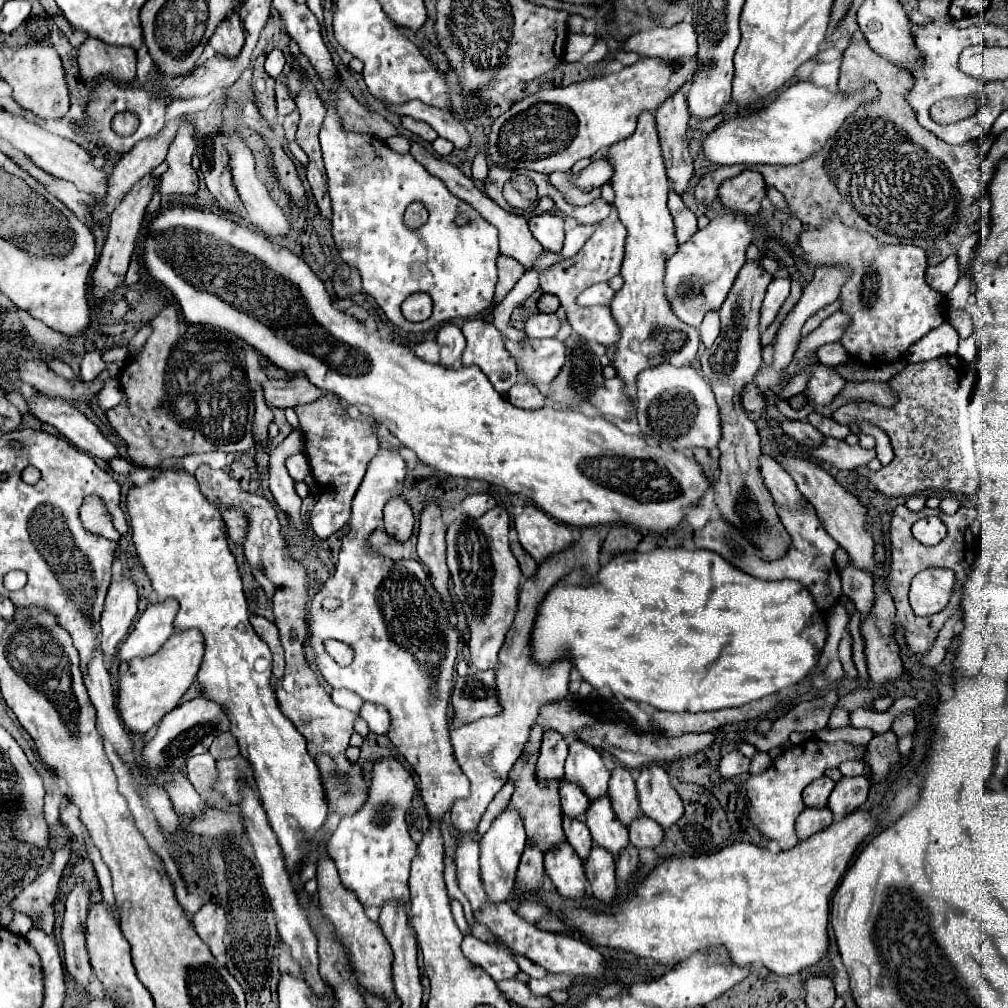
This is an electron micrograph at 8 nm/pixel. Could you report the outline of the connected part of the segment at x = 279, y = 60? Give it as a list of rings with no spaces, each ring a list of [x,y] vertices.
[[[272,50],[272,52],[266,56],[266,64],[264,64],[266,74],[272,76],[272,78],[276,78],[276,76],[282,72],[284,64],[286,64],[286,60],[284,60],[282,50]]]

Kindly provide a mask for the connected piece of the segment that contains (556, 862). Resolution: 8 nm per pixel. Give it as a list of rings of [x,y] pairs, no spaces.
[[[564,842],[546,850],[544,868],[552,878],[556,890],[566,898],[580,898],[586,890],[584,866],[576,850]]]

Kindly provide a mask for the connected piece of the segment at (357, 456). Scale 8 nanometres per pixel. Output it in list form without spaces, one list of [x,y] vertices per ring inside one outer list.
[[[324,394],[312,404],[296,406],[294,412],[298,414],[304,452],[310,458],[312,474],[318,484],[318,502],[312,510],[310,526],[318,538],[328,538],[348,522],[352,498],[366,474],[368,462],[378,454],[378,438],[368,422],[352,420],[332,394]]]

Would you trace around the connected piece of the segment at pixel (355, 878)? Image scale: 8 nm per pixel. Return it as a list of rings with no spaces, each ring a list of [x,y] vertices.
[[[384,758],[384,760],[376,762],[372,766],[372,784],[368,788],[368,802],[354,816],[342,818],[336,832],[330,836],[330,840],[326,844],[328,854],[336,862],[342,886],[352,890],[364,908],[380,906],[382,902],[388,902],[388,900],[396,900],[396,902],[406,904],[406,910],[410,906],[408,876],[410,876],[410,862],[416,856],[416,842],[408,834],[406,810],[412,802],[414,790],[416,790],[416,784],[414,784],[410,772],[396,758]]]

